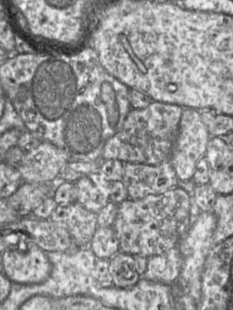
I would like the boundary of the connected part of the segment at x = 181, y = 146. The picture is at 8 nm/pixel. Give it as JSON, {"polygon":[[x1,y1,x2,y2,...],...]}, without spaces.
{"polygon":[[185,108,179,123,179,133,169,162,180,181,191,181,197,161,203,158,211,138,202,121,200,110]]}

